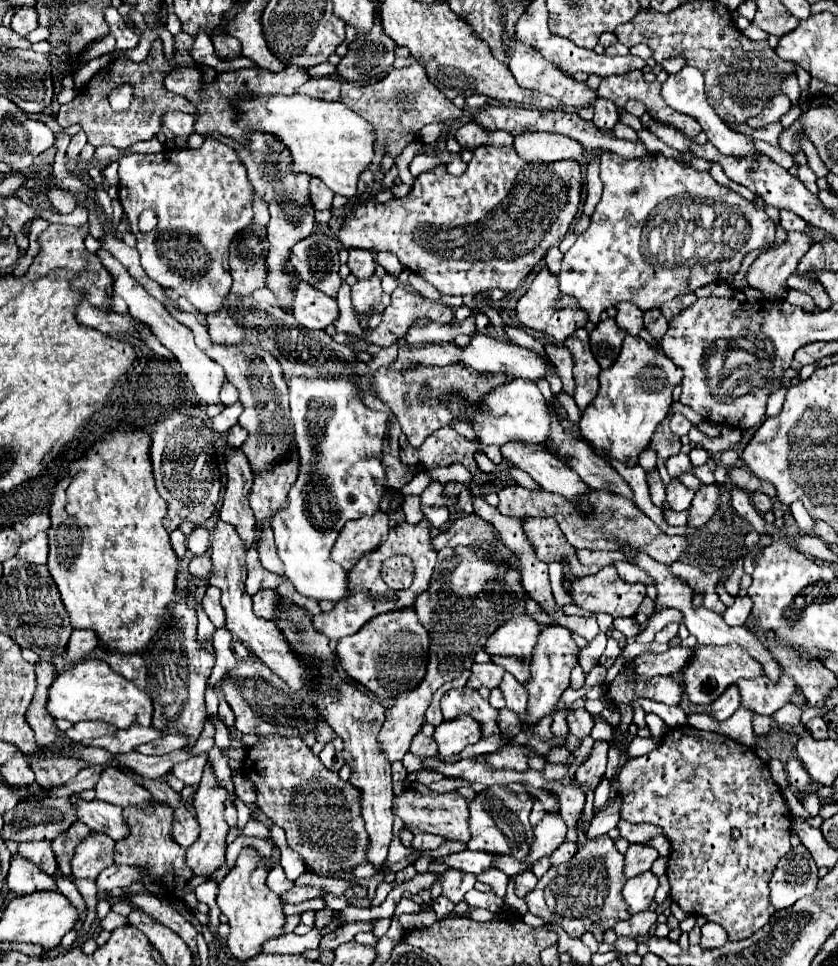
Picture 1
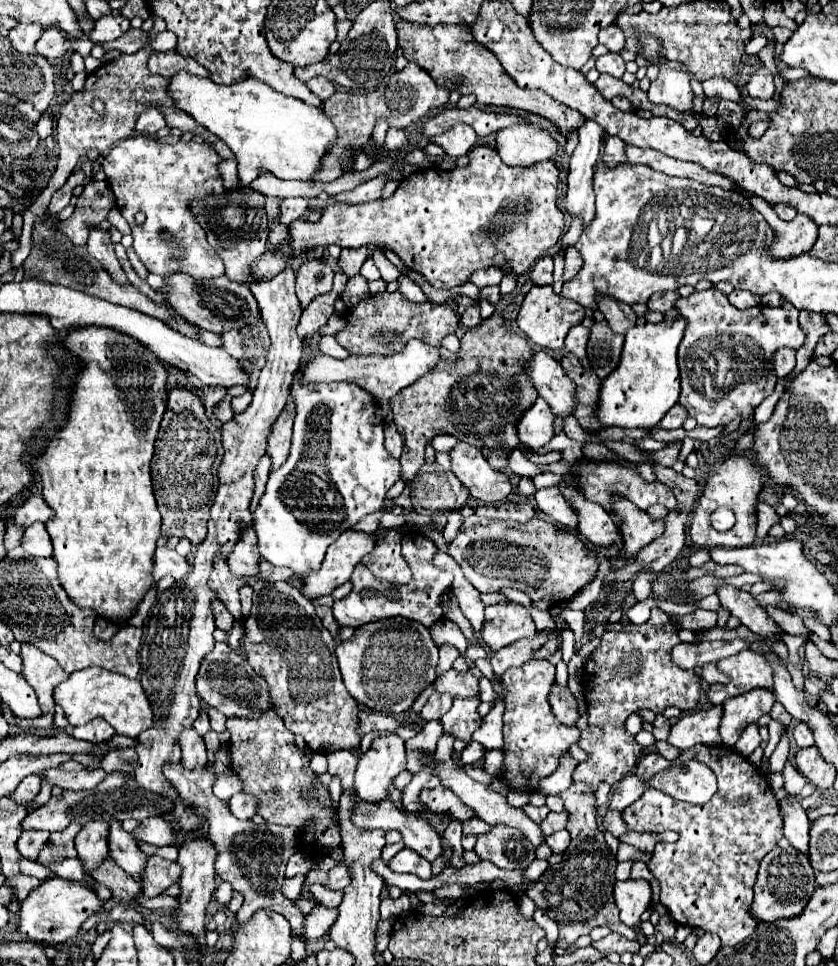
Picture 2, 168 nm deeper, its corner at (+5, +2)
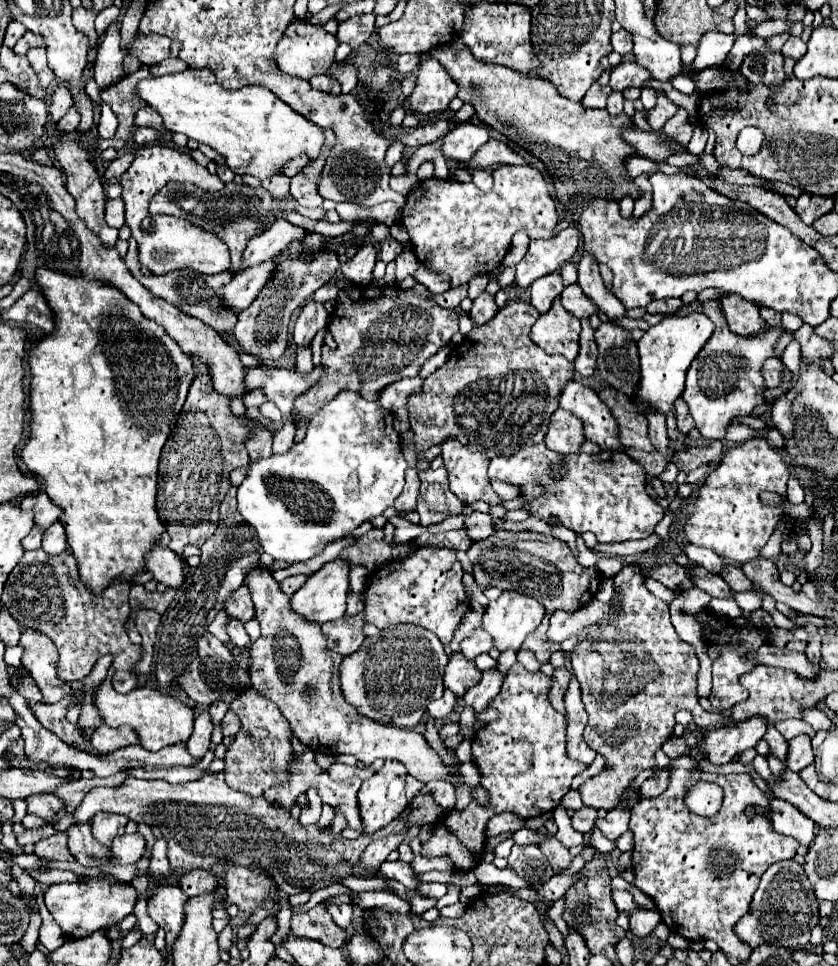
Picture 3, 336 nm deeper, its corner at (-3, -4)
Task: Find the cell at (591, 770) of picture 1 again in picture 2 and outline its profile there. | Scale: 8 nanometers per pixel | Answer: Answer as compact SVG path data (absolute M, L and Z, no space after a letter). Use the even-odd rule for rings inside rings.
M574 782L560 798L564 800L566 810L570 810L568 832L572 834L572 842L564 852L562 862L550 866L528 890L528 896L536 902L536 906L544 908L546 914L558 922L560 938L556 946L562 950L576 942L580 936L590 934L590 930L596 926L608 926L624 938L634 940L634 930L620 922L618 908L612 898L612 886L616 882L614 870L618 862L604 842L604 832L598 828L594 794L590 794L582 782Z

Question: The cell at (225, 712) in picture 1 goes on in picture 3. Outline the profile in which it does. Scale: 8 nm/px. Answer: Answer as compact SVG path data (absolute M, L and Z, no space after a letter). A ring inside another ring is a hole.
M232 710L226 712L226 716L222 718L220 728L222 728L222 734L224 734L224 736L234 736L234 734L238 732L238 728L240 728L240 720L232 714Z

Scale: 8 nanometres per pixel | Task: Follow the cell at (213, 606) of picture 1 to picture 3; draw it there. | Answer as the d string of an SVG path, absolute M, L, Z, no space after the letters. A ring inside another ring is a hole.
M230 618L228 624L226 624L226 632L228 632L228 636L230 636L230 640L232 640L234 646L238 646L238 648L246 648L246 646L250 644L250 638L248 638L248 634L246 634L242 622Z

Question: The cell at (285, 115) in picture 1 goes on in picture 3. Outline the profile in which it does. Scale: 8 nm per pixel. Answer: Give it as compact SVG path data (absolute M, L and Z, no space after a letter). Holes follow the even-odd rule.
M208 70L178 72L178 74L166 74L166 76L142 80L136 88L136 94L162 116L164 126L170 132L180 132L186 134L188 138L212 146L218 154L222 154L228 160L228 168L234 174L252 174L260 180L266 180L270 176L280 174L282 168L300 154L306 154L310 158L308 162L314 162L324 146L324 130L318 128L316 124L310 124L310 120L306 120L304 116L298 116L298 112L294 112L286 102L282 102L270 90L262 86L224 90L216 84L214 74Z

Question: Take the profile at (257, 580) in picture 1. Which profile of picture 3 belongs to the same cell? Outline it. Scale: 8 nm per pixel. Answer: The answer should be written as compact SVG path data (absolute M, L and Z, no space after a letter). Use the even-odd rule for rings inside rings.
M298 574L298 576L290 576L290 578L282 580L282 582L280 582L280 588L282 588L288 596L292 596L292 592L296 592L304 582L306 582L306 576L304 576L304 574Z

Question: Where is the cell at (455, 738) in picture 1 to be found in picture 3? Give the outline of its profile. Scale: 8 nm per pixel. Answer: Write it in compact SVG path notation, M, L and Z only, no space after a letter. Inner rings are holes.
M498 670L482 672L482 680L464 694L464 698L462 698L464 706L472 706L474 714L484 712L492 704L492 700L498 696L502 680L504 678L502 678L502 674Z

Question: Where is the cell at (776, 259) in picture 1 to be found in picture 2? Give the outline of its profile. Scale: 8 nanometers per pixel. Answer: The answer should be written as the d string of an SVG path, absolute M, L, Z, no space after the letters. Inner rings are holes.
M744 189L739 193L750 200L750 204L766 218L766 222L778 234L778 240L774 240L774 246L772 246L772 254L776 258L790 258L790 256L810 252L810 248L818 238L818 224L810 216L798 214L794 220L786 222L786 220L780 220L778 214L772 210L772 206L762 198Z

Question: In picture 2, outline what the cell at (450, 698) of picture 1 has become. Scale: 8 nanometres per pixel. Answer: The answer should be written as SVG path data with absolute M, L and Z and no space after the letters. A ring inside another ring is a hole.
M450 668L448 672L440 674L434 680L434 688L438 692L450 692L454 698L466 698L470 694L478 694L478 680L474 678L474 674L468 672L458 672L454 668Z

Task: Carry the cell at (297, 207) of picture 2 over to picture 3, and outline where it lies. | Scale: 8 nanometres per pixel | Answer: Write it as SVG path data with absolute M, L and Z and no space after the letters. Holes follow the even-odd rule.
M284 218L274 220L270 228L266 228L264 232L260 232L258 236L254 236L248 242L248 246L244 250L244 268L278 256L278 252L282 252L282 248L286 248L286 244L290 244L290 240L304 236L304 232L306 232L304 228L292 224Z

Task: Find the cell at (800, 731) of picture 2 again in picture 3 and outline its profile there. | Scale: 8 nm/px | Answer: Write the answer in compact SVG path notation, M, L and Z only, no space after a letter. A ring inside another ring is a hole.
M800 734L794 740L790 740L790 754L788 754L788 768L792 772L800 772L808 764L814 762L814 750L810 748L810 736Z

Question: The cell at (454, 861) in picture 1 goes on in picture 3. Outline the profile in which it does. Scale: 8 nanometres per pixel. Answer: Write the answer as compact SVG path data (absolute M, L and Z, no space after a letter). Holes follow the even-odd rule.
M396 860L396 862L386 862L382 864L380 872L390 878L390 880L398 880L402 882L404 886L408 888L416 888L418 886L418 874L414 872L414 868L408 864L408 862L402 862L402 860Z

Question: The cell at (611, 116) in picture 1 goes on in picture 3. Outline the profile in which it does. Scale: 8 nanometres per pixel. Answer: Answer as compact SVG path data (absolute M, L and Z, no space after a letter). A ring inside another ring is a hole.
M574 222L550 240L530 240L530 248L516 268L516 286L526 290L536 278L558 272L580 246L580 238L580 224Z

